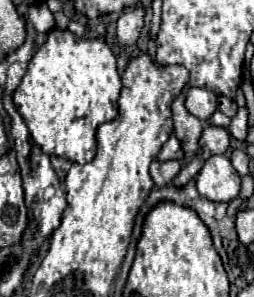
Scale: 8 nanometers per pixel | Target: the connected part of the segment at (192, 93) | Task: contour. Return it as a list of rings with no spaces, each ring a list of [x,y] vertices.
[[[188,88],[186,108],[198,120],[206,122],[216,112],[216,94],[210,90],[204,90],[204,88]]]

